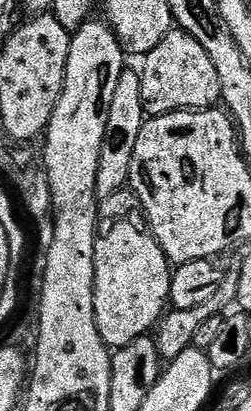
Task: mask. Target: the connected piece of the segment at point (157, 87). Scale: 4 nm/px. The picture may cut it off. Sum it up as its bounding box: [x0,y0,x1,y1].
[138,30,222,117]

